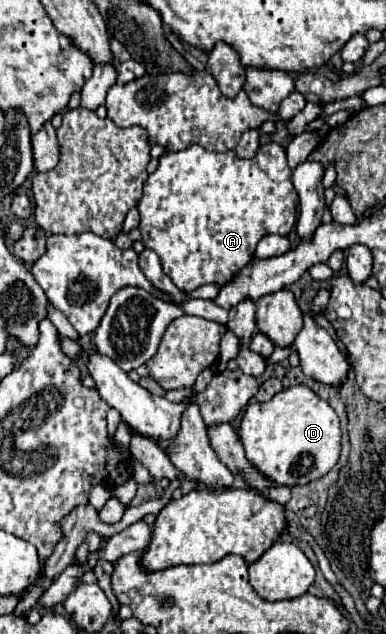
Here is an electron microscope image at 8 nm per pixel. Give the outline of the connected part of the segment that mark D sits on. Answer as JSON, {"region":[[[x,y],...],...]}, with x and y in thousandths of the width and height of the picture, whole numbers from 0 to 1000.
{"region":[[[790,607],[733,614],[692,636],[645,636],[619,689],[640,724],[718,765],[795,765],[847,749],[883,718],[883,677],[863,642]]]}

